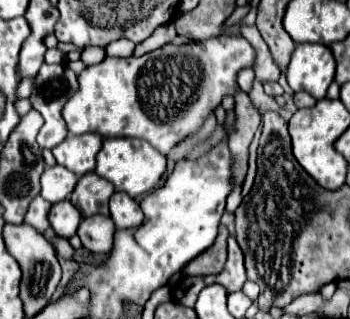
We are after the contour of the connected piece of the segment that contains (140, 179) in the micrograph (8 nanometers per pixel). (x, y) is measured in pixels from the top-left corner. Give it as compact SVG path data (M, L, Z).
M104 139L102 149L98 151L96 157L96 169L94 169L100 177L108 179L116 191L124 191L128 193L132 199L140 199L142 195L150 193L160 177L166 171L166 157L160 155L148 141L144 139Z

